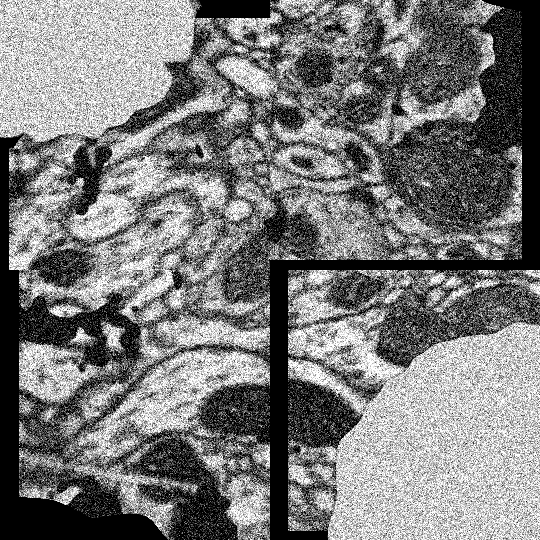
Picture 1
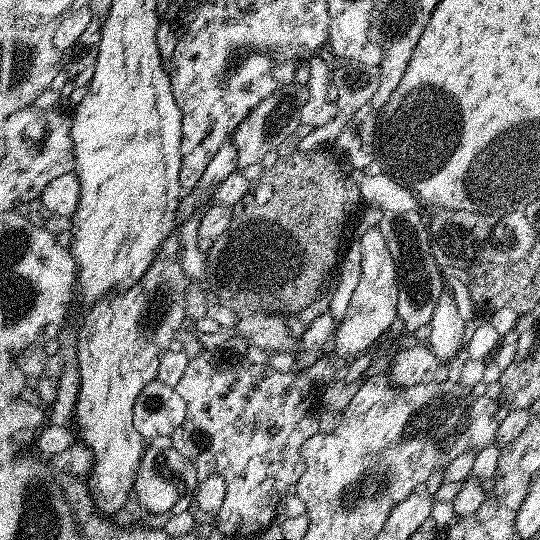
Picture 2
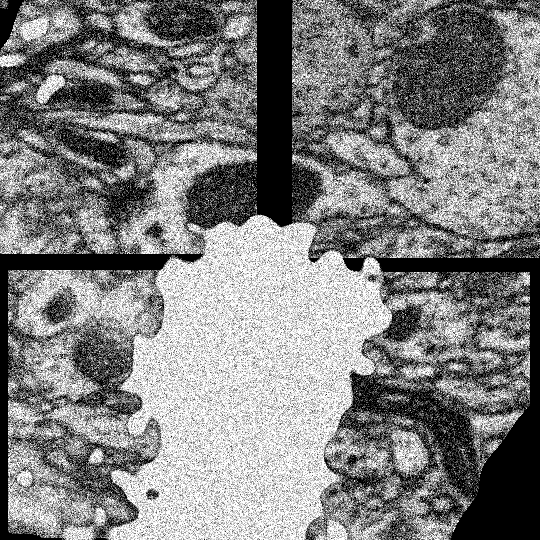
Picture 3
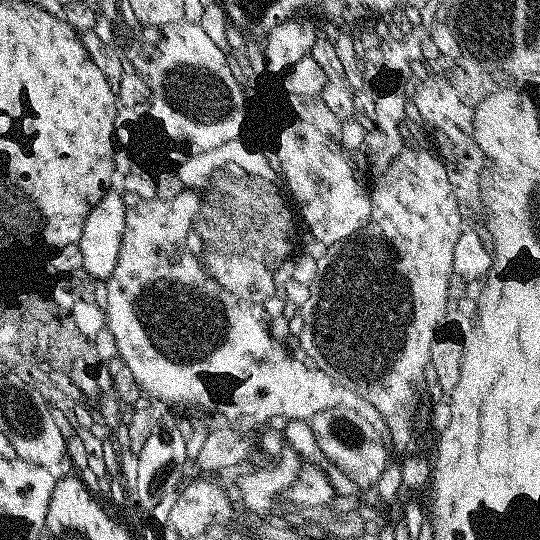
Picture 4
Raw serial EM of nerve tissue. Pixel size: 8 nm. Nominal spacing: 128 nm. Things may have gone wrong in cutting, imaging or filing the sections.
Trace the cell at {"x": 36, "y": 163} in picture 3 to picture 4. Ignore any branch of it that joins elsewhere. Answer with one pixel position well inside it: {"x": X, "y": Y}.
{"x": 201, "y": 504}

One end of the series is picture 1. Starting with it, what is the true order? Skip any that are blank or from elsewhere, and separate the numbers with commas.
1, 2, 3, 4

